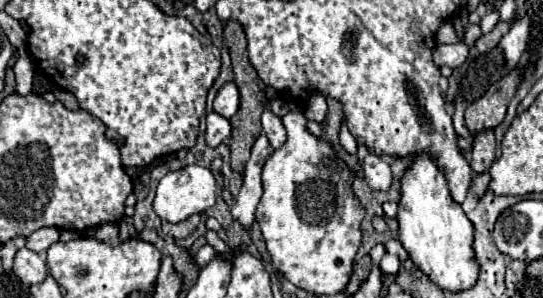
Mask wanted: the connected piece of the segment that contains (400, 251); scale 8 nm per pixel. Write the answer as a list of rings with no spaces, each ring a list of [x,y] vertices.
[[[391,238],[391,240],[383,242],[383,246],[385,246],[385,250],[387,250],[389,254],[397,254],[401,264],[408,258],[407,252],[404,250],[403,246],[401,246],[401,242],[399,242],[397,238]]]

